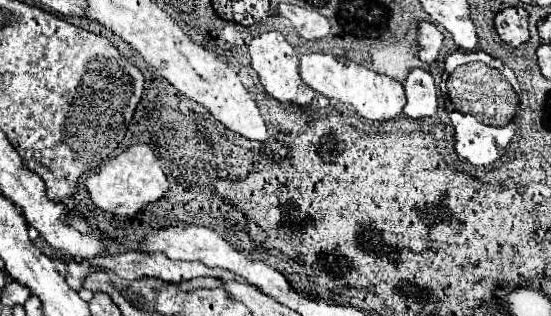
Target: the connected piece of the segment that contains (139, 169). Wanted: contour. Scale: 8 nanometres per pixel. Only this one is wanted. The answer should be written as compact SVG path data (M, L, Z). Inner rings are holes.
M134 144L120 156L107 160L92 176L86 178L86 188L92 202L116 216L134 216L142 206L160 200L168 192L168 178L160 166L160 160L148 144Z

